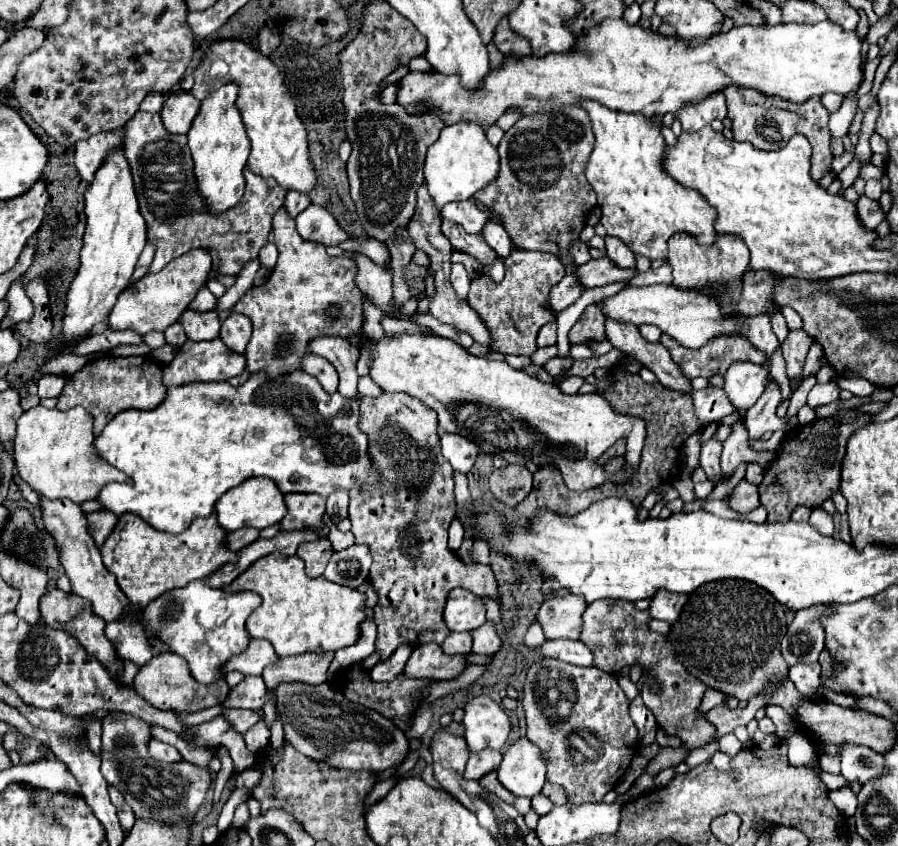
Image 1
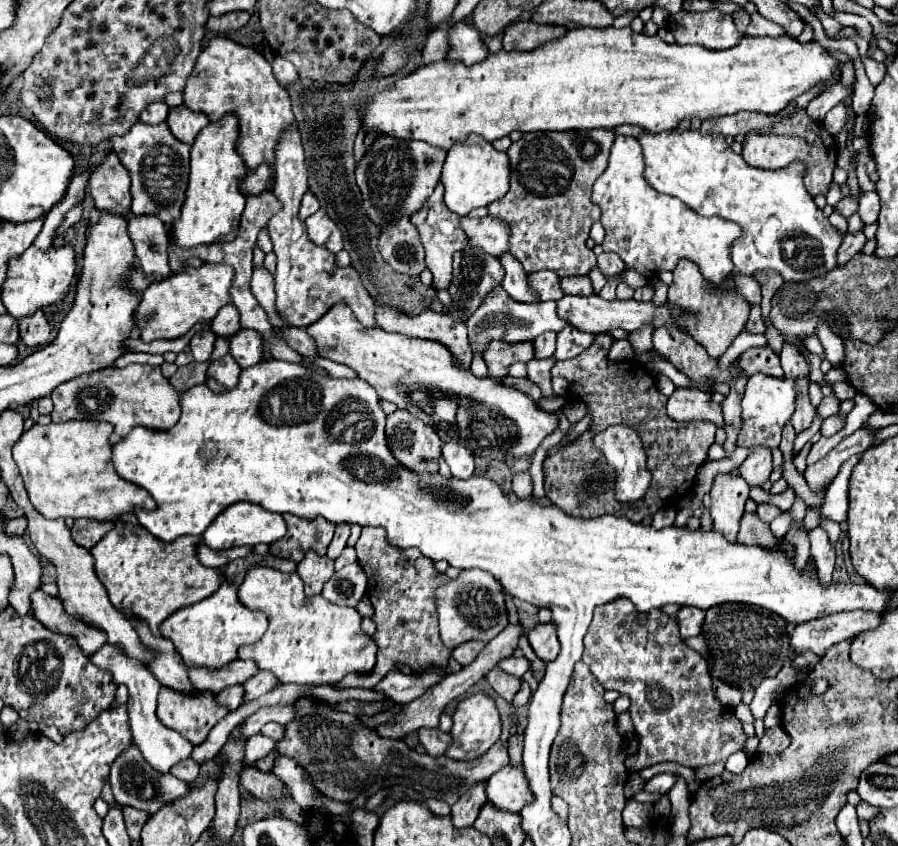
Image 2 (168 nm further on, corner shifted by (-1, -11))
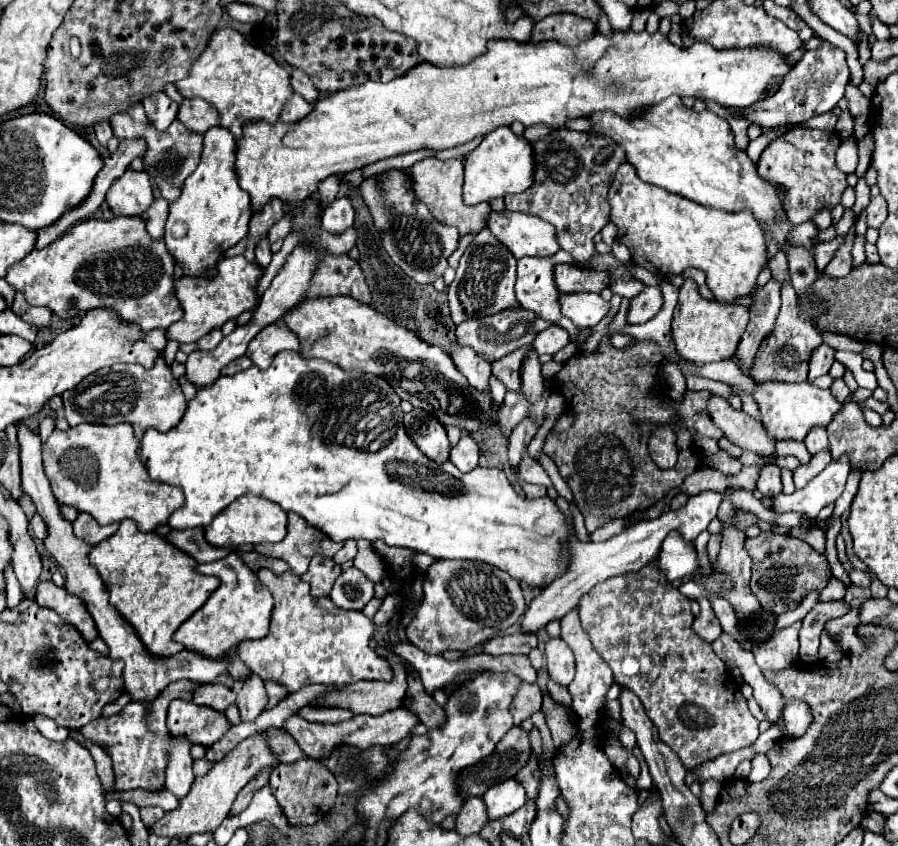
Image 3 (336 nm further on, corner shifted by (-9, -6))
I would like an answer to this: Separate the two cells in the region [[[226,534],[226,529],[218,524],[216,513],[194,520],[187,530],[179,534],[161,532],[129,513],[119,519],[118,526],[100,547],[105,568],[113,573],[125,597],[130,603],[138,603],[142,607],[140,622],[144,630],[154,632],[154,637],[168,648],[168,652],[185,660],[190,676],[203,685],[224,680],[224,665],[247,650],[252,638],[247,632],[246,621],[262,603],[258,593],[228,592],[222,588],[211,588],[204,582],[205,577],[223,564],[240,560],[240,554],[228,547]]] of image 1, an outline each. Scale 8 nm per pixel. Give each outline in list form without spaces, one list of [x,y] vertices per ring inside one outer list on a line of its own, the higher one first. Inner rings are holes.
[[[129,513],[119,519],[118,526],[113,529],[109,538],[100,547],[100,553],[105,568],[113,573],[117,585],[125,594],[125,597],[130,603],[138,603],[139,606],[144,608],[162,593],[186,587],[188,583],[195,580],[204,580],[205,577],[216,572],[216,569],[219,569],[223,564],[235,563],[240,560],[240,554],[228,547],[226,534],[226,529],[218,524],[216,513],[194,520],[194,523],[187,530],[179,534],[161,532],[151,527],[149,523],[142,521],[140,517]]]
[[[195,580],[186,587],[162,593],[140,613],[144,630],[154,632],[154,637],[186,661],[190,676],[198,684],[211,685],[224,680],[224,665],[233,657],[244,653],[251,636],[247,632],[247,618],[262,603],[258,593],[252,591],[228,592],[211,588],[204,580]]]

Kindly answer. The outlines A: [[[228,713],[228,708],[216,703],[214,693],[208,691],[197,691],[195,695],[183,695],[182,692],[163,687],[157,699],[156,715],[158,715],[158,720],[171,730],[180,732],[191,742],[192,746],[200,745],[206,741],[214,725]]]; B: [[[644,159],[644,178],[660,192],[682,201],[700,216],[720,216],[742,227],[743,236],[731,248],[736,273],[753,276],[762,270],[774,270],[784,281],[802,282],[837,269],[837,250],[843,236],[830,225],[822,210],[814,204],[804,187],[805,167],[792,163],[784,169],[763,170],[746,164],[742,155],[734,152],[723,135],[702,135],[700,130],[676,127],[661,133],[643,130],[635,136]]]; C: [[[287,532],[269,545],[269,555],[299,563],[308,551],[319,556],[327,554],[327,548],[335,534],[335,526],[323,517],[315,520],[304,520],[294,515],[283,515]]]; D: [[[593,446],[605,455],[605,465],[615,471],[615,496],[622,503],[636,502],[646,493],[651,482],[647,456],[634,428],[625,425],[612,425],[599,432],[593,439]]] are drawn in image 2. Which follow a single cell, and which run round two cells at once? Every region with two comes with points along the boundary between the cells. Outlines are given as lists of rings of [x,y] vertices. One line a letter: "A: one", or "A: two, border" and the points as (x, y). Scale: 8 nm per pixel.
A: one
B: one
C: one
D: one

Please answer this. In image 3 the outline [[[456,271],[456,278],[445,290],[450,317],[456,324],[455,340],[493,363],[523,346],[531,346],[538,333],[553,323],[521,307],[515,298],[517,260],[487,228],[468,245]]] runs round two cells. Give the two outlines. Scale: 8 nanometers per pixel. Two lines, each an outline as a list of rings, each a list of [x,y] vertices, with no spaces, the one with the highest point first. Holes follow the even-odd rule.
[[[487,228],[476,234],[468,245],[456,271],[456,278],[445,290],[447,293],[450,317],[456,326],[470,319],[495,315],[503,310],[521,307],[515,298],[517,260]]]
[[[519,307],[515,310],[499,311],[495,315],[484,318],[463,321],[456,326],[455,340],[462,346],[470,346],[471,350],[476,351],[478,355],[486,359],[486,362],[491,364],[519,347],[531,346],[536,335],[551,325],[553,323],[539,318],[539,315],[534,314],[534,311]]]

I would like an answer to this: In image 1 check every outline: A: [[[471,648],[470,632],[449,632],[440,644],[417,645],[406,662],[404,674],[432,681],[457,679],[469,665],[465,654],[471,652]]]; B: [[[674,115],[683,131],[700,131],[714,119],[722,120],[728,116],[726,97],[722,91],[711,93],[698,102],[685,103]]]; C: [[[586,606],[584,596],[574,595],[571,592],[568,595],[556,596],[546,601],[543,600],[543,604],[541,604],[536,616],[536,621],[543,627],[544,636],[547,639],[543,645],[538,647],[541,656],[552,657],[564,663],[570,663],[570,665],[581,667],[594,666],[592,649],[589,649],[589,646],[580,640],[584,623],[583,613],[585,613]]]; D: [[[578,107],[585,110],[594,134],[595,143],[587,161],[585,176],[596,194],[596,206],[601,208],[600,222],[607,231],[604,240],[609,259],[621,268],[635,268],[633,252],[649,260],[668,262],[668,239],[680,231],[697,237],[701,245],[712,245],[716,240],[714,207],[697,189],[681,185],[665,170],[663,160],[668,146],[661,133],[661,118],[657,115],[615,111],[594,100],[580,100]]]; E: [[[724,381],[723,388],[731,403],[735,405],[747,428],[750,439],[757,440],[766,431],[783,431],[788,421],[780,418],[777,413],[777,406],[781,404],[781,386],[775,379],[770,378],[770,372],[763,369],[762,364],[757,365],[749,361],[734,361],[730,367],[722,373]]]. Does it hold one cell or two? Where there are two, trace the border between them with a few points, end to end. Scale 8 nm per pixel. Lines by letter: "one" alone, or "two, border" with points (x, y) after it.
A: two, border (440, 644), (440, 648), (449, 655), (456, 653), (464, 654)
B: one
C: two, border (579, 639), (557, 638), (547, 640)
D: two, border (607, 234), (616, 236), (632, 252)
E: two, border (770, 378), (766, 382), (763, 392), (754, 403), (741, 413)

